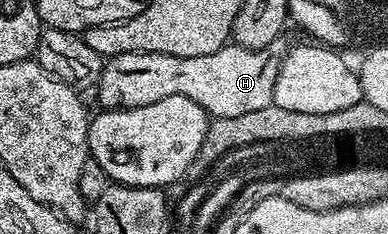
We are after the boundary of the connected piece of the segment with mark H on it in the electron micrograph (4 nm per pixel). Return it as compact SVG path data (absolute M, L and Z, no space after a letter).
M281 38L272 41L264 49L248 49L237 43L227 42L216 53L204 53L204 57L172 57L168 53L120 53L105 60L102 76L98 78L98 107L143 107L164 97L188 97L203 107L207 116L240 117L264 109L274 102L274 86L280 73L282 59L288 47Z

